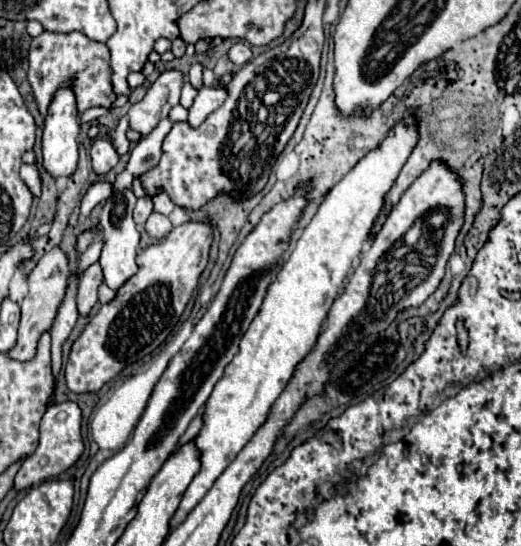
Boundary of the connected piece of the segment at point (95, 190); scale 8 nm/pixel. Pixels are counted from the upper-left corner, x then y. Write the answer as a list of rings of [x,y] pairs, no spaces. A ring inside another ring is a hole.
[[[96,183],[96,185],[92,185],[92,187],[88,189],[88,193],[84,195],[84,199],[82,199],[80,215],[82,215],[82,217],[88,217],[90,211],[92,211],[100,201],[104,201],[104,199],[110,197],[110,195],[112,195],[112,185],[110,185],[110,183]]]

